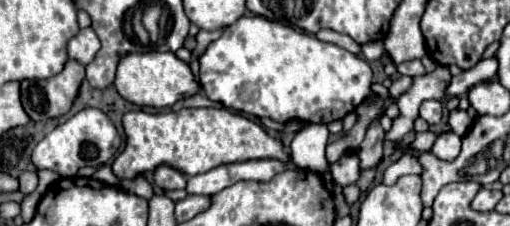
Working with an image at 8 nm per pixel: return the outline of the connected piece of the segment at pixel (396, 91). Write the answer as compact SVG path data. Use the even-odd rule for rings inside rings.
M405 75L405 77L399 77L399 79L395 79L393 85L389 87L389 95L391 95L393 99L397 99L397 97L403 95L411 85L413 85L413 77L407 77L407 75Z

